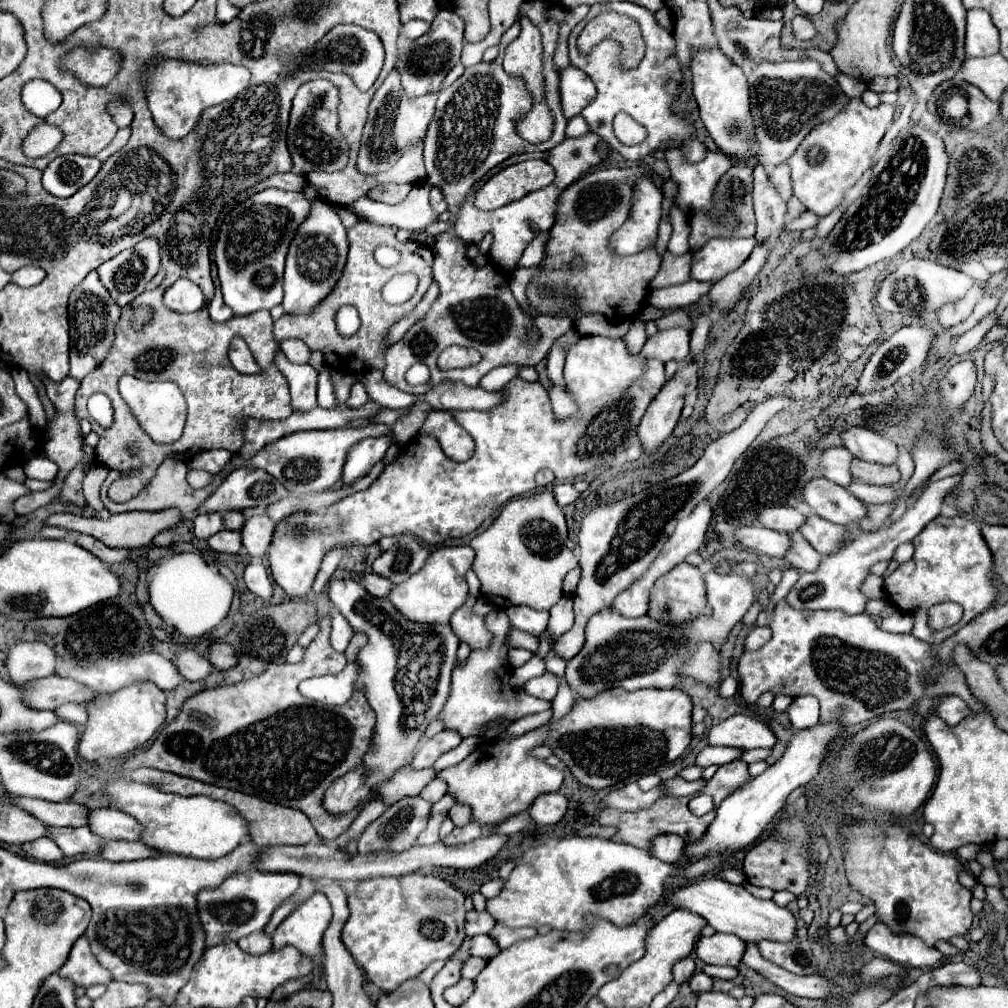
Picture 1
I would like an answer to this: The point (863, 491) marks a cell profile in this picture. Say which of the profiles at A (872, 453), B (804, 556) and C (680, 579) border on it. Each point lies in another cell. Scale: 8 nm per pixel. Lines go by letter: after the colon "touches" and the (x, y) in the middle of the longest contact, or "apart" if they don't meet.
A: apart
B: apart
C: apart

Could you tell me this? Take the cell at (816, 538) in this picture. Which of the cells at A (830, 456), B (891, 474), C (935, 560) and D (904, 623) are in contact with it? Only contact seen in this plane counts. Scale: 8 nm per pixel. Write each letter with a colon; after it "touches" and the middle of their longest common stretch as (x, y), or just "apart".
A: apart
B: apart
C: apart
D: apart

